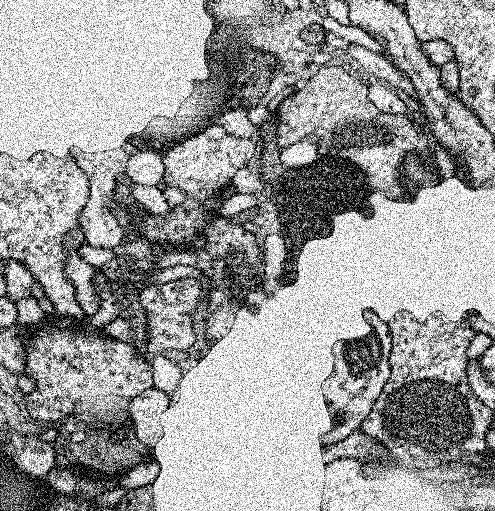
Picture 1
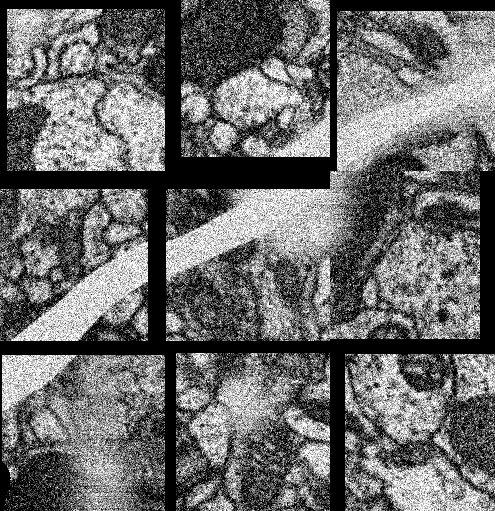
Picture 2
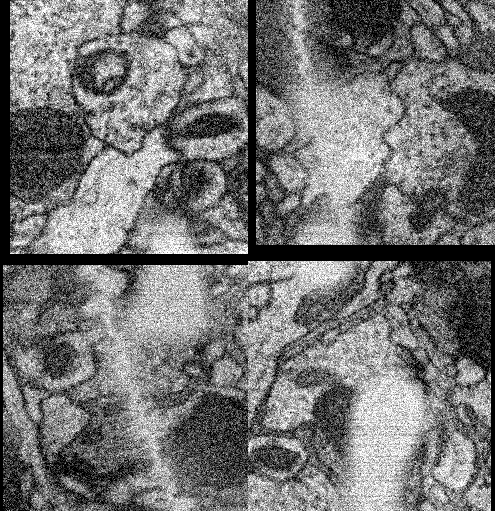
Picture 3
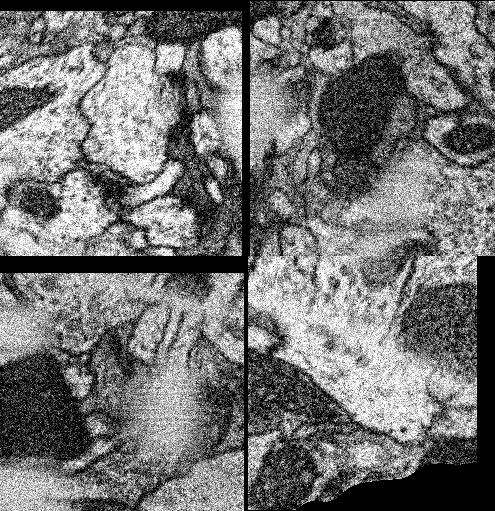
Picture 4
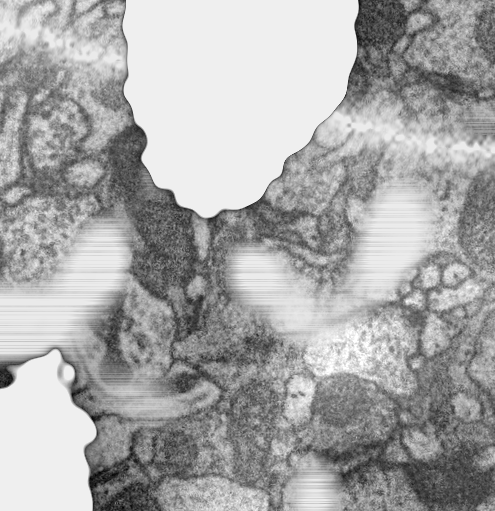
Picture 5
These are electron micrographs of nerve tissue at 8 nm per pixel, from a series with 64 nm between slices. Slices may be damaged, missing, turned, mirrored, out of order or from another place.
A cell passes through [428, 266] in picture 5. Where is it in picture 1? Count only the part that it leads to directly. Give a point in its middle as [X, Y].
[18, 282]

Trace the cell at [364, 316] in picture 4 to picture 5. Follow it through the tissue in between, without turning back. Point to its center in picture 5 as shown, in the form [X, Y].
[125, 335]

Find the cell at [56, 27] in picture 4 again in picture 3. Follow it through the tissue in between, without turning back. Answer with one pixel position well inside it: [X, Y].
[432, 14]

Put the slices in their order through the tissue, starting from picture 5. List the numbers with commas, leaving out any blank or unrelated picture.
5, 1, 2, 3, 4

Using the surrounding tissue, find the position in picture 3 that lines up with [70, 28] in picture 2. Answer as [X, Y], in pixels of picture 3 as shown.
[436, 13]

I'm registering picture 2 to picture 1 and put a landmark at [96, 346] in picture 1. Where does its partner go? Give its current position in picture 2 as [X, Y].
[153, 359]

